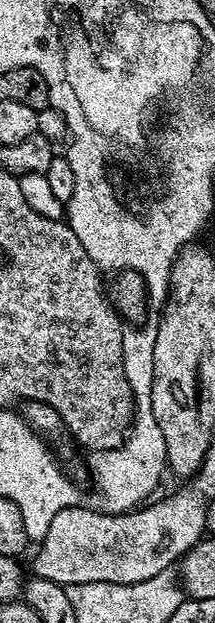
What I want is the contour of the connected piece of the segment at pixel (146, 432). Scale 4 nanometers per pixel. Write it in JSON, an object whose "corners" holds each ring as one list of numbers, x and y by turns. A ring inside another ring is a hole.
{"corners":[[126,329,123,330,122,336,124,337,124,373,134,395,133,420,129,424,128,434,123,439,121,447,95,451,89,456,90,471,94,474,94,487,102,498,101,510,110,515,124,514,142,507,151,498,149,495,157,489,158,482,162,479,162,471,164,475,167,470,164,437,152,413,154,331]]}

